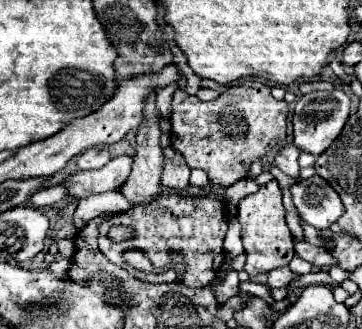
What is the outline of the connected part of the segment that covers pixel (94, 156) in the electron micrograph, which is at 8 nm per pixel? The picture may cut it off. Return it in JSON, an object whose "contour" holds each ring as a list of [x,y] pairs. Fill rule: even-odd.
{"contour":[[[91,148],[77,158],[77,166],[79,170],[93,170],[93,168],[105,166],[109,160],[111,160],[111,155],[107,149]]]}

